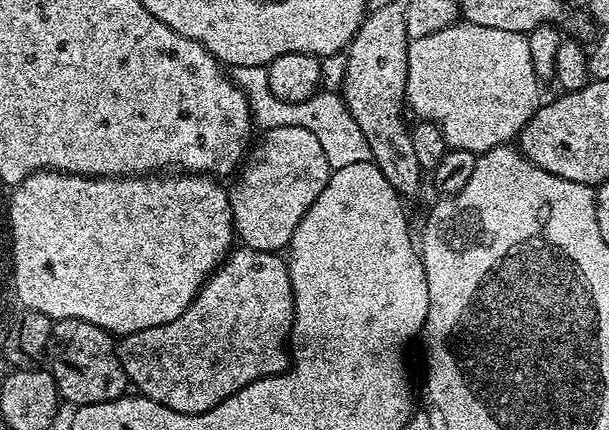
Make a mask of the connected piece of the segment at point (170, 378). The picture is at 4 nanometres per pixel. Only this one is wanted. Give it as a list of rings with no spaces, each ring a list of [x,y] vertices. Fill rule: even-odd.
[[[238,246],[227,255],[226,259],[215,268],[213,274],[201,290],[196,294],[196,298],[184,310],[180,318],[168,322],[164,326],[152,326],[148,330],[133,332],[121,337],[117,341],[118,357],[126,371],[126,379],[131,385],[134,384],[141,395],[147,396],[152,402],[160,402],[177,412],[184,414],[200,414],[212,410],[220,402],[224,402],[232,394],[236,394],[244,386],[248,386],[257,380],[263,380],[266,376],[279,376],[281,372],[287,371],[292,363],[292,357],[288,351],[290,343],[290,331],[294,325],[294,295],[292,294],[292,282],[290,281],[290,269],[287,261],[281,255],[272,252],[261,252],[252,250],[245,246]]]

